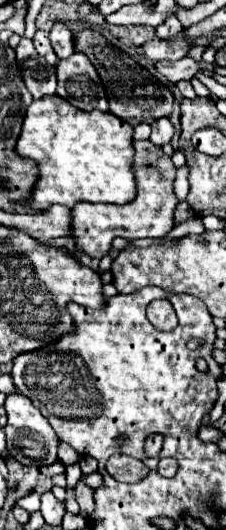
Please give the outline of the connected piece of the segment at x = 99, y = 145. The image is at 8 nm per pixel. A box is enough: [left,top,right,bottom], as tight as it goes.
[16,95,136,209]

